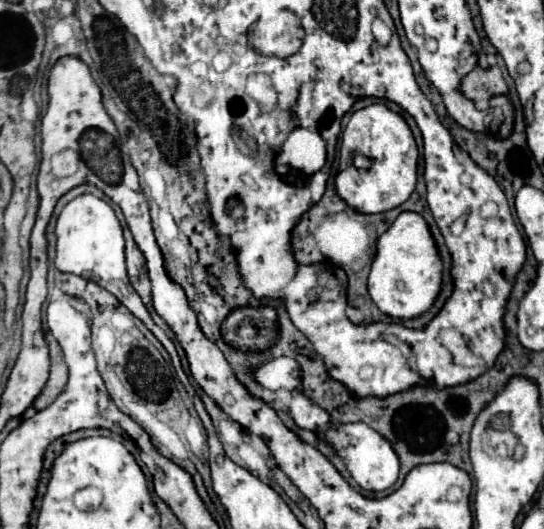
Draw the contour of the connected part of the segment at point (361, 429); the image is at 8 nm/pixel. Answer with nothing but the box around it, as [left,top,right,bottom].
[329,422,399,492]

